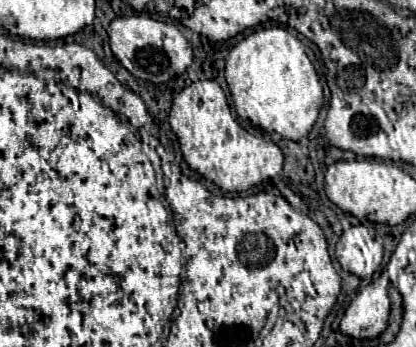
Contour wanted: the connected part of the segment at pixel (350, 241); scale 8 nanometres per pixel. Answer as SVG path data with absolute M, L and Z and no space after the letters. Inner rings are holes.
M355 225L339 237L335 257L345 271L361 279L369 279L381 265L383 239L375 229Z

